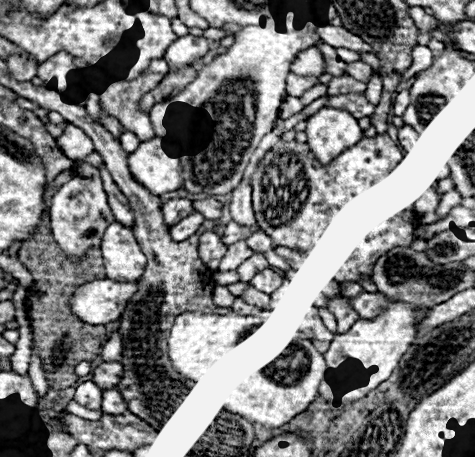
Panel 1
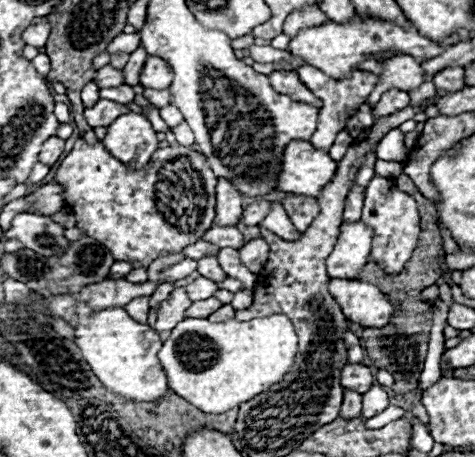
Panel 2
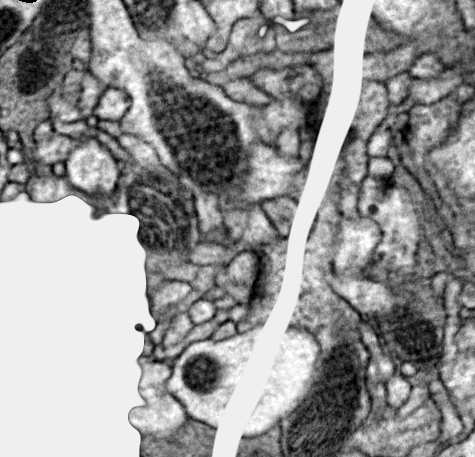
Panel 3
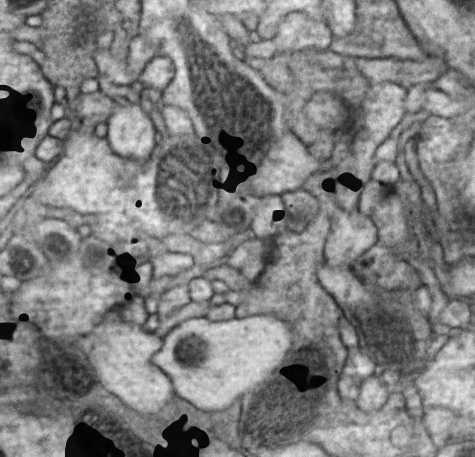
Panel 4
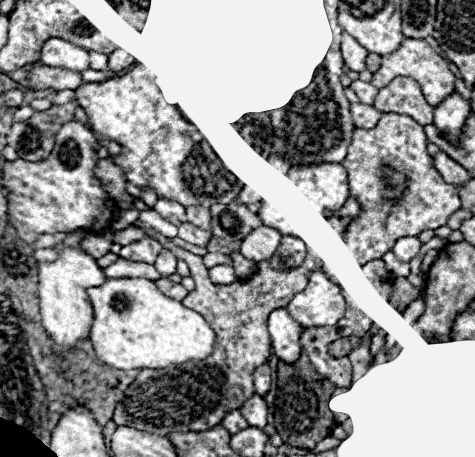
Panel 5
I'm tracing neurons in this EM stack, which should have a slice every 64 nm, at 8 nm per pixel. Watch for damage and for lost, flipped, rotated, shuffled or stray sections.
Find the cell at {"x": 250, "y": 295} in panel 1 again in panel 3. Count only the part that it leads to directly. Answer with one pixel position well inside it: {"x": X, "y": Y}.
{"x": 200, "y": 332}

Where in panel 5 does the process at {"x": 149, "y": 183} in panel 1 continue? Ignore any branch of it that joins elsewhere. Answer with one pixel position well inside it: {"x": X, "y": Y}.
{"x": 312, "y": 190}

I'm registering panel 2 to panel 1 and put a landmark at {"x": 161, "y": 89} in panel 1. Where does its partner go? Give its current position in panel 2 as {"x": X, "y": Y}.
{"x": 304, "y": 98}

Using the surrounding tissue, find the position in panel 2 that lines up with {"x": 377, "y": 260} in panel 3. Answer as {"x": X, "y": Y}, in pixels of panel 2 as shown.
{"x": 369, "y": 262}

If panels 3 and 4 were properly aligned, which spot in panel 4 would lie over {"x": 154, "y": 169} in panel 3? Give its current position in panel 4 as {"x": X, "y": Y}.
{"x": 189, "y": 145}

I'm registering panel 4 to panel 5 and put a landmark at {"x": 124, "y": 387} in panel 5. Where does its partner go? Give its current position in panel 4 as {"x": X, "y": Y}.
{"x": 238, "y": 416}

